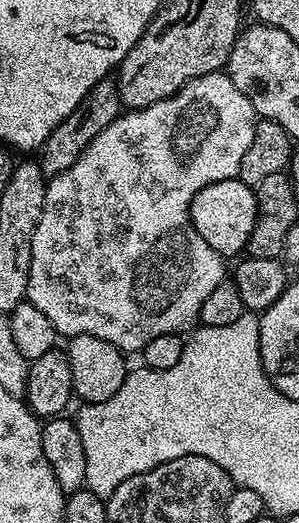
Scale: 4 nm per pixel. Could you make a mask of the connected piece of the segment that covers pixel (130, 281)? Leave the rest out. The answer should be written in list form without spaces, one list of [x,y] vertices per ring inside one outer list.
[[[221,71],[195,77],[180,86],[174,95],[170,95],[158,103],[150,103],[150,107],[121,112],[120,116],[114,119],[114,123],[110,123],[110,127],[106,127],[106,131],[94,135],[90,147],[86,147],[86,151],[82,151],[82,155],[78,155],[78,159],[74,159],[74,163],[70,163],[70,167],[66,167],[66,171],[62,171],[48,181],[46,203],[42,207],[42,219],[38,219],[38,227],[34,227],[26,299],[34,307],[38,307],[38,311],[42,311],[42,315],[46,315],[46,319],[50,319],[57,334],[63,335],[65,338],[78,335],[98,335],[98,339],[106,339],[106,343],[114,343],[114,347],[131,355],[135,349],[136,352],[144,350],[146,343],[150,343],[150,339],[154,339],[158,335],[180,333],[197,324],[202,311],[202,303],[206,303],[206,298],[214,292],[214,287],[218,287],[218,283],[222,283],[226,279],[226,273],[224,273],[226,261],[214,251],[214,247],[210,247],[210,243],[206,243],[206,239],[202,239],[202,235],[198,235],[198,231],[190,219],[192,200],[198,191],[202,191],[202,187],[206,187],[210,183],[225,181],[231,177],[239,178],[242,155],[246,155],[250,142],[254,140],[257,120],[250,99],[246,99],[246,95],[242,95],[242,91],[238,91],[238,87],[234,87],[227,72]]]

